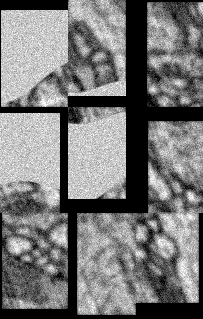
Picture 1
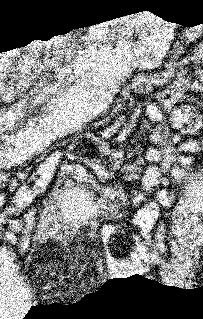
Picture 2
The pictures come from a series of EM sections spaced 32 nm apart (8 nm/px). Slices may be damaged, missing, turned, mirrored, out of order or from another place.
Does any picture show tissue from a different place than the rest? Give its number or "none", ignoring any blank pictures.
none

